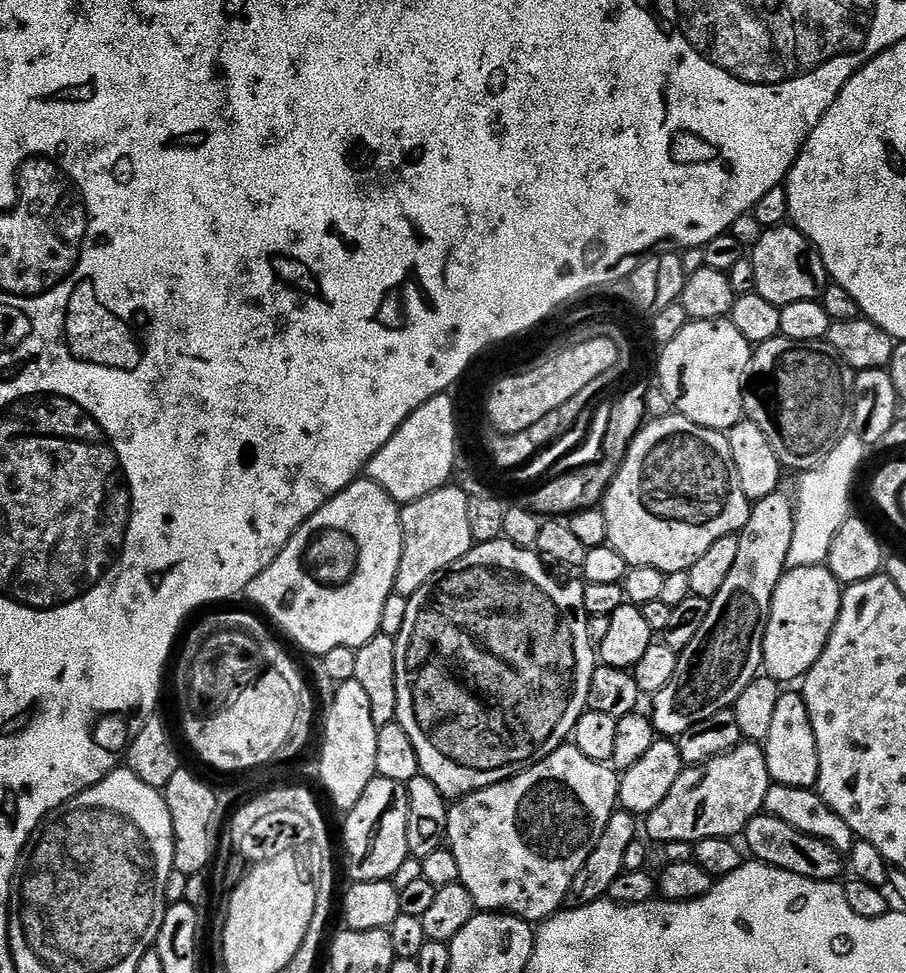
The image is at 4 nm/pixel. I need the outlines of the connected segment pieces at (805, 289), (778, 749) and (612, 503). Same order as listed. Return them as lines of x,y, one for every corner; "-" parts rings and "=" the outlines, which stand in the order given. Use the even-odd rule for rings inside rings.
781,226
761,231
756,243
751,245
750,259
754,266
754,290
766,302
777,306
819,300
829,283
828,271
816,255
811,242
797,228
=
781,691
762,747
768,778
772,784
815,789
818,778
818,746
814,742
814,730
810,726
810,714
806,710
806,702
799,691
=
682,415
649,419
632,439
632,445
604,494
602,509
608,547
618,550
633,568
650,566
665,574
687,572
710,546
714,546
714,542
718,542
718,538
739,533
748,521
750,502
734,483
733,473
722,455
727,447
725,433
698,426

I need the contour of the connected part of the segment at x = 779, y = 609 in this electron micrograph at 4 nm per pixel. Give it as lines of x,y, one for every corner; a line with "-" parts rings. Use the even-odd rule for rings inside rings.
824,564
788,568
785,571
766,610
762,639
758,644
758,652
760,648
764,655
763,671
771,680
799,681
814,666
814,662
818,662
836,625
841,595
840,581
834,578
834,574

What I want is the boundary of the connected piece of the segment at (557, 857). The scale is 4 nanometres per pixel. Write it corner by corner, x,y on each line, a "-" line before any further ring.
565,742
508,780
498,782
489,788
479,788
468,796
459,797
448,809
448,825
444,828
444,834
446,847
454,854
459,883
463,884
470,894
473,905
488,914
518,916
521,920
529,922
543,922
549,916
555,916
561,911
563,904
560,903
563,902
564,895
569,889
573,889
577,876
585,869
593,844
602,834
602,830
606,830
606,822
610,822
612,813
617,811
619,795
620,776
607,763
586,758
586,754
582,754
582,750
578,750
575,743

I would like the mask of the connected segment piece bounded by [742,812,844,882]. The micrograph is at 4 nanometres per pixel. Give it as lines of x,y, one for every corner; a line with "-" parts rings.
763,812
750,820
742,833
751,856
759,863
768,864
772,868
784,869
788,873
798,874
800,877
808,877
816,881
837,881
841,872
844,872
844,860
836,848
822,842
812,835
802,834
794,830
781,819
769,816

